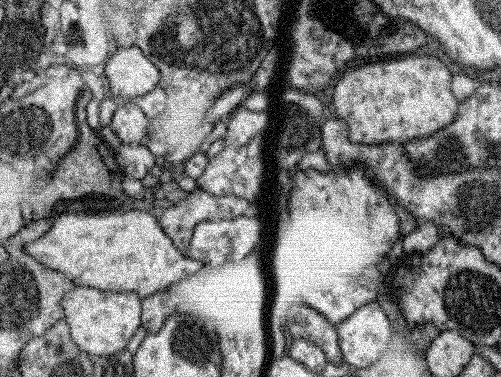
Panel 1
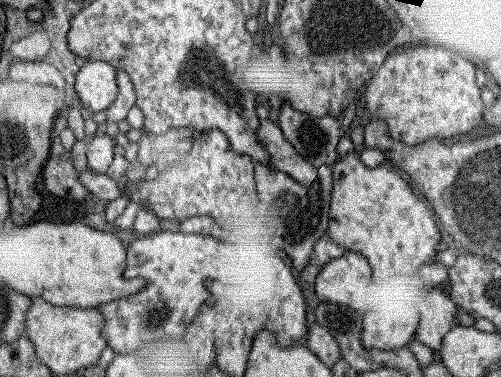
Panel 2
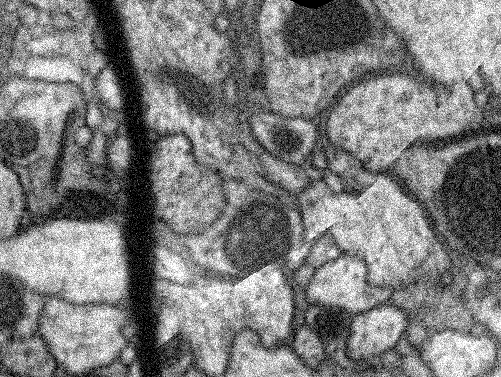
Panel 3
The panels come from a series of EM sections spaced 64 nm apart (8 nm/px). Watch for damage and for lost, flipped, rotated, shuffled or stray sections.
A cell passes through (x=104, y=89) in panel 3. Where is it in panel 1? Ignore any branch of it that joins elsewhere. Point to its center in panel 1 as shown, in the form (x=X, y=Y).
(x=133, y=76)

